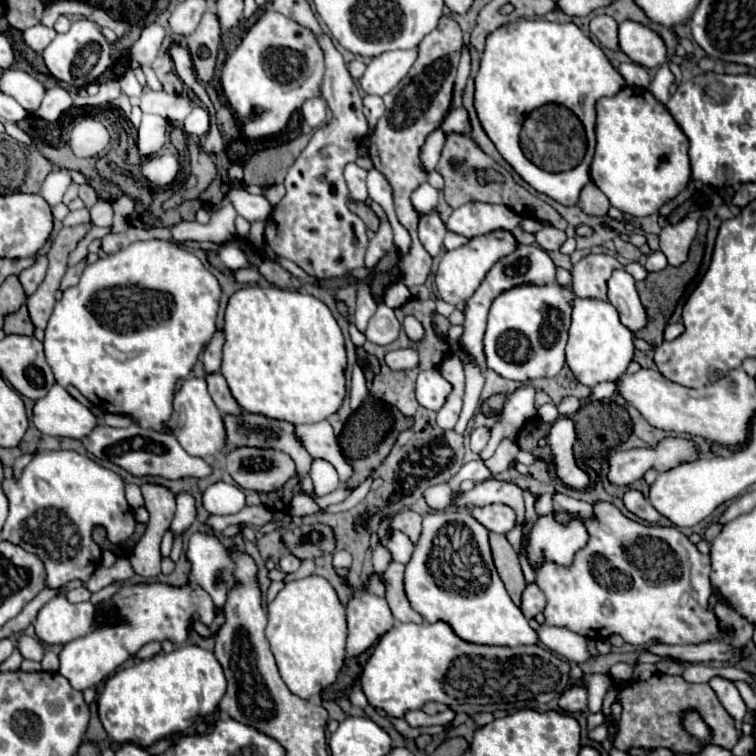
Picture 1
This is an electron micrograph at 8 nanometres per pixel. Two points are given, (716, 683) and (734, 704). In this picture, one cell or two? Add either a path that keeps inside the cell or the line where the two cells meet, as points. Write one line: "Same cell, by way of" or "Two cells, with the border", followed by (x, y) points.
Same cell, by way of (727, 699)

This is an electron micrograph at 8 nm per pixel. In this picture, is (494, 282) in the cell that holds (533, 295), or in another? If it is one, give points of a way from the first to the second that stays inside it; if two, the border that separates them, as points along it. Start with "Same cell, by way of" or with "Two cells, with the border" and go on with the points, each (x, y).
Two cells, with the border (484, 336), (490, 306), (504, 290), (525, 283), (544, 285), (545, 283), (554, 283), (556, 281)

